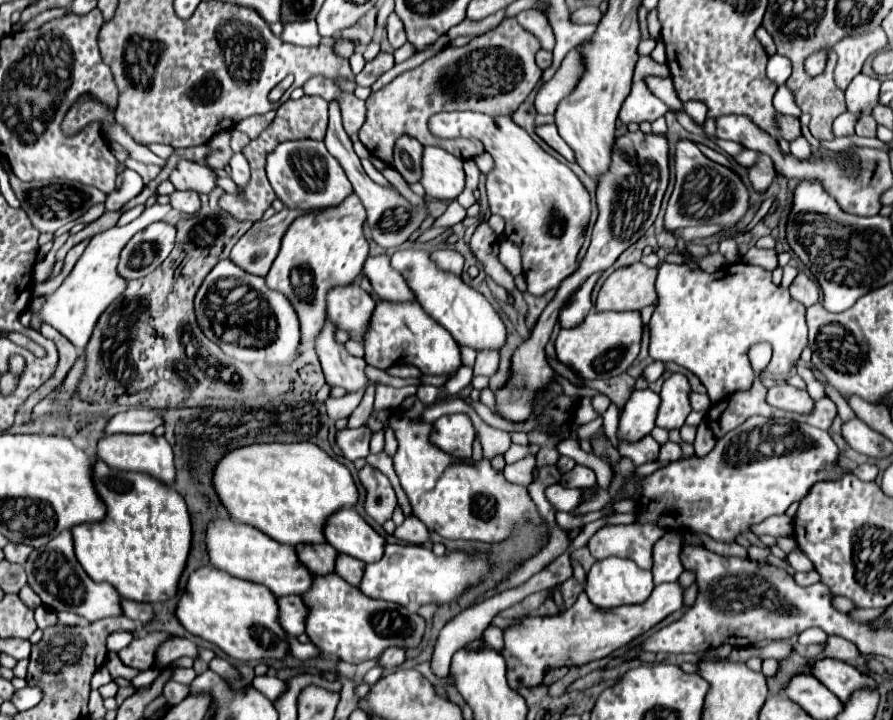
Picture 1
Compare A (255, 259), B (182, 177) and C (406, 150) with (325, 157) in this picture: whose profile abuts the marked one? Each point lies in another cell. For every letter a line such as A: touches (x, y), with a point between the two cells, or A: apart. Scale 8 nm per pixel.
A: touches (296, 208)
B: apart
C: apart

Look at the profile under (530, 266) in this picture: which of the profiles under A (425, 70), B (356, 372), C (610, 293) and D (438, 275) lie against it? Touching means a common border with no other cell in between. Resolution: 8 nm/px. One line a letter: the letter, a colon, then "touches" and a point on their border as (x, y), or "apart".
A: touches (452, 138)
B: apart
C: apart
D: apart

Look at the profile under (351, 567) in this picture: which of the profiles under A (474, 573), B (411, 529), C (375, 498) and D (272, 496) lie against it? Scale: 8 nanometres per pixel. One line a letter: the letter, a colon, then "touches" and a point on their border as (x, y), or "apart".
A: touches (361, 576)
B: apart
C: apart
D: apart

